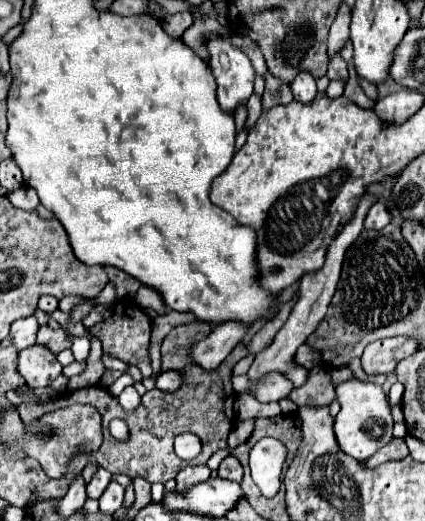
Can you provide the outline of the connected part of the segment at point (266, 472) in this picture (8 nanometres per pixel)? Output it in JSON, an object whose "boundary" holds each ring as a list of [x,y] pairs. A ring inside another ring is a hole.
{"boundary":[[[265,437],[261,439],[249,455],[251,477],[261,489],[263,497],[275,497],[283,483],[283,465],[287,459],[287,449],[281,441]]]}

